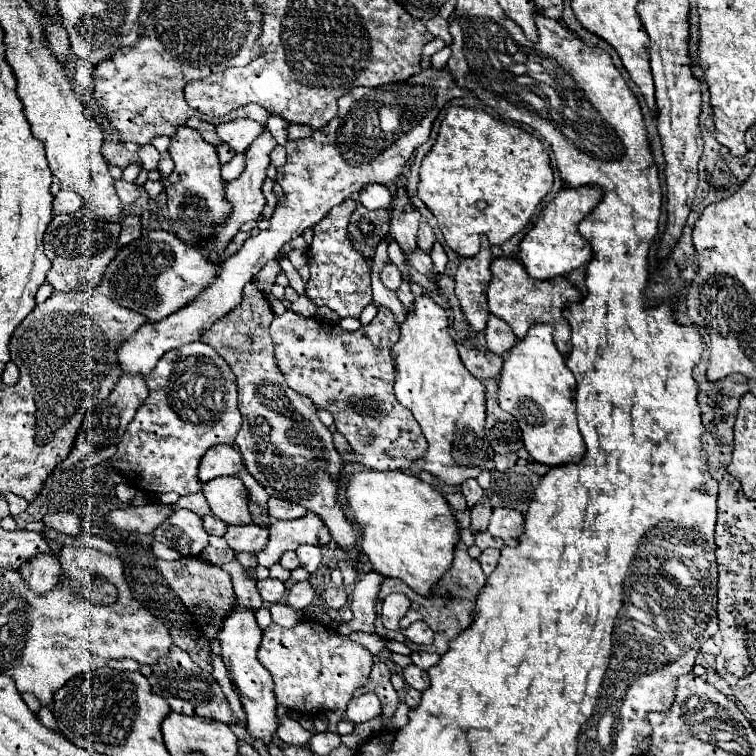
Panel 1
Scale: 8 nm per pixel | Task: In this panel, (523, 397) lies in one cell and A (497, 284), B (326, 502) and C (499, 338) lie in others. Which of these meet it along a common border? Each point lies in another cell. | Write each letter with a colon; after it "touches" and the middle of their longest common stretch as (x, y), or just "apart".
A: touches (552, 336)
B: apart
C: touches (510, 349)

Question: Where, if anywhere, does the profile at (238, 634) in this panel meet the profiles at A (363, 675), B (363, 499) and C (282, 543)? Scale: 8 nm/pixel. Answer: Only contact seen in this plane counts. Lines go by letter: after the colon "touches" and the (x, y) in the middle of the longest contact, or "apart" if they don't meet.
A: touches (266, 668)
B: apart
C: apart

